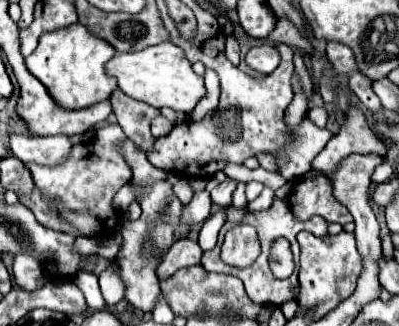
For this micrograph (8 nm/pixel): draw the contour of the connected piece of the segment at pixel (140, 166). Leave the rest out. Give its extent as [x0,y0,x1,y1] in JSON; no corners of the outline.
[118,139,166,185]

